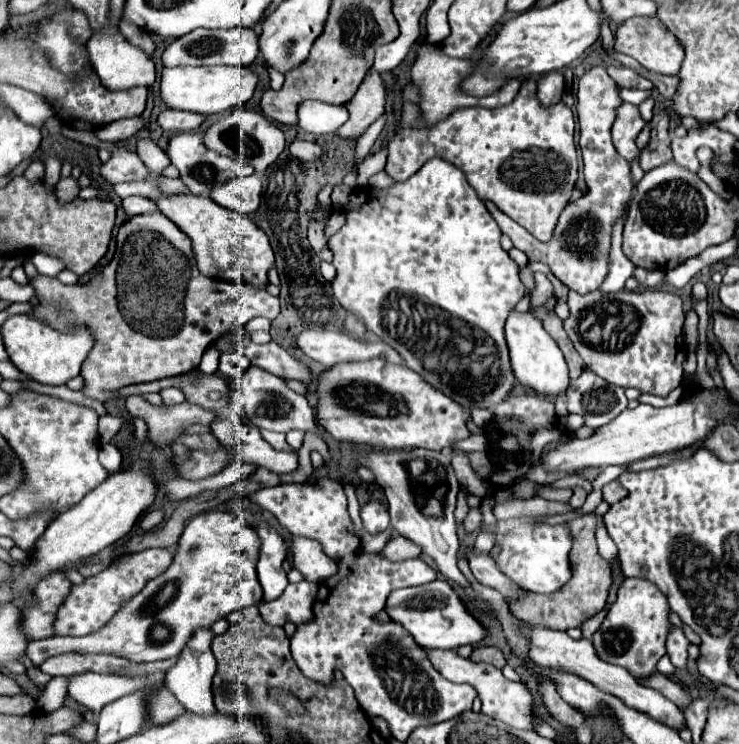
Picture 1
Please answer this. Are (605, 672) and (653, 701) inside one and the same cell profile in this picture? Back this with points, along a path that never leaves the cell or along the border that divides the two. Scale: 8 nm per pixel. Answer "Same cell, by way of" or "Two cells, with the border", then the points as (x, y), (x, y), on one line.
Same cell, by way of (611, 672)

